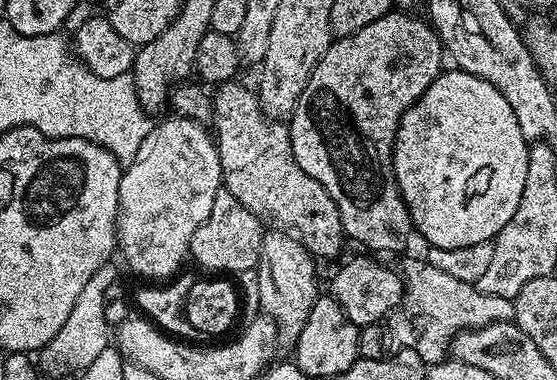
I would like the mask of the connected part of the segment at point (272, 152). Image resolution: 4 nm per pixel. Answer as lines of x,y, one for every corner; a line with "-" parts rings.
238,82
219,83
212,95
214,101
212,131
218,145
225,190
230,191
232,197
236,197
236,201
240,201
240,205
244,205
244,209
258,216
259,220
271,219
274,222
271,224
275,228
293,233
310,250
311,255
319,260
336,258
341,253
342,246
348,243
346,230
340,221
340,209
336,209
336,201
328,197
328,189
324,189
324,185
320,185
316,177
308,177
308,173
304,173
304,169
296,165
289,126
285,122
265,115
257,94

